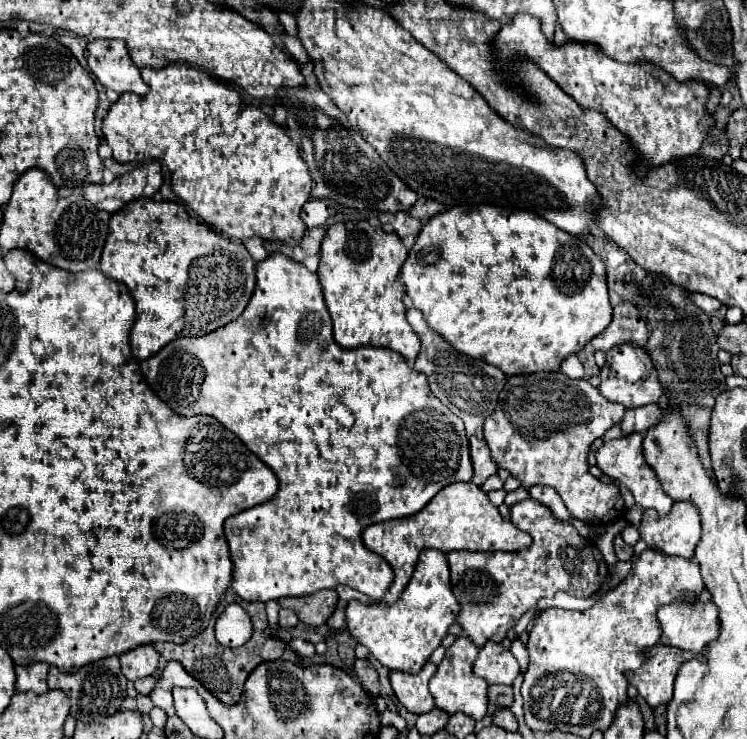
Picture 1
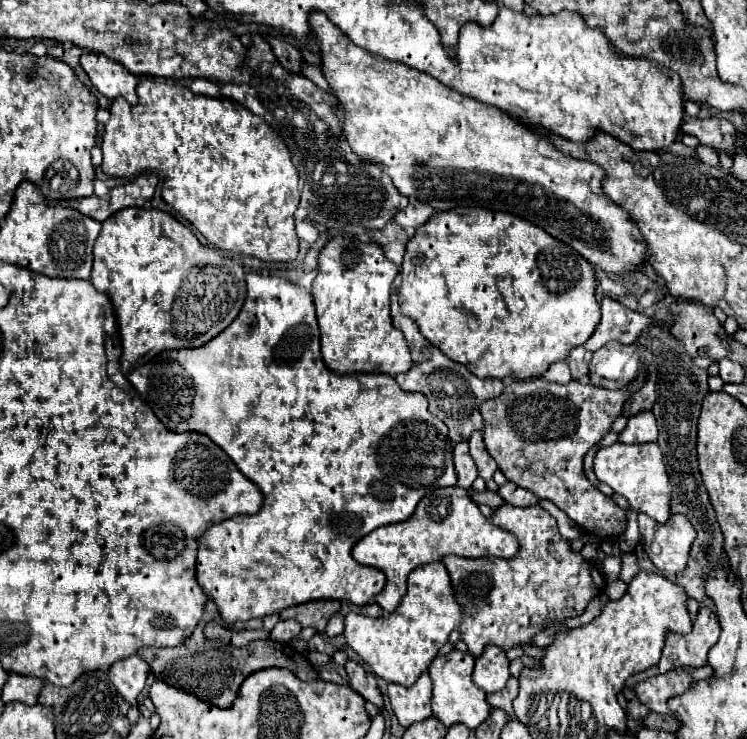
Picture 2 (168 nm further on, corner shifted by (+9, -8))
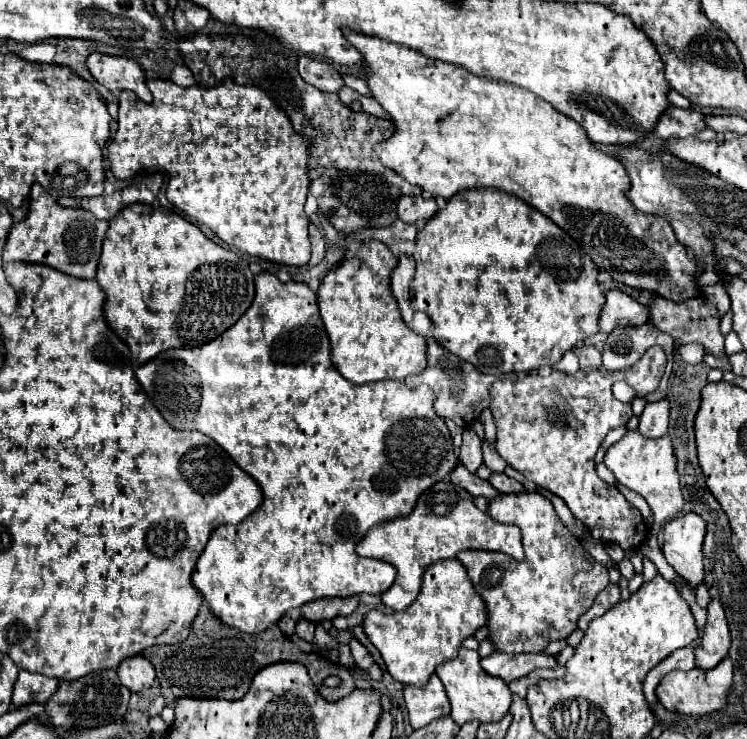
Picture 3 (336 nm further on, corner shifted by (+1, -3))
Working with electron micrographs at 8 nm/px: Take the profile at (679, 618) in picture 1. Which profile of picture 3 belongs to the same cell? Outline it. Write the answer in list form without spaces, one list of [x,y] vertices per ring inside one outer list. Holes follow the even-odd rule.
[[[718,599],[708,603],[708,623],[704,627],[704,635],[700,647],[696,647],[696,667],[712,669],[716,667],[730,649],[730,631],[726,623],[724,609]]]

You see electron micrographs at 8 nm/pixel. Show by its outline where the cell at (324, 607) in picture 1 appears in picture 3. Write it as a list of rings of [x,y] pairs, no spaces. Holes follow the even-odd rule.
[[[358,597],[348,599],[318,599],[312,603],[306,603],[300,607],[302,617],[314,623],[320,623],[324,619],[334,619],[336,615],[350,615],[358,607]]]

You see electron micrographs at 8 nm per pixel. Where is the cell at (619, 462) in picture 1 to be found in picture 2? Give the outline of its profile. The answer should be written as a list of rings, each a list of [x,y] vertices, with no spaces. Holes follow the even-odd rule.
[[[656,442],[648,444],[622,444],[600,448],[594,458],[594,472],[600,482],[606,482],[616,494],[624,496],[636,512],[652,516],[664,524],[670,518],[670,482],[662,462],[662,452]]]

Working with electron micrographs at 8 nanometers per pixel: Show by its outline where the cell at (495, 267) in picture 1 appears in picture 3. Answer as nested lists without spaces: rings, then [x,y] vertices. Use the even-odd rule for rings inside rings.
[[[496,189],[460,191],[456,197],[452,197],[446,203],[444,209],[438,211],[438,215],[434,215],[424,225],[424,229],[418,231],[416,249],[414,249],[412,257],[416,261],[416,275],[410,285],[412,309],[428,313],[428,317],[434,323],[434,339],[444,349],[448,349],[456,357],[472,363],[482,373],[492,373],[492,375],[512,373],[512,371],[528,373],[538,367],[544,367],[544,365],[554,367],[566,351],[574,349],[574,345],[578,341],[584,341],[586,337],[592,337],[594,333],[598,333],[598,317],[600,317],[600,311],[604,305],[604,293],[600,291],[600,285],[598,285],[598,267],[592,263],[592,259],[588,259],[584,249],[568,233],[560,231],[560,227],[556,227],[546,215],[540,215],[540,211],[536,211],[534,207],[528,207],[522,199],[512,197],[504,191],[496,191]]]

